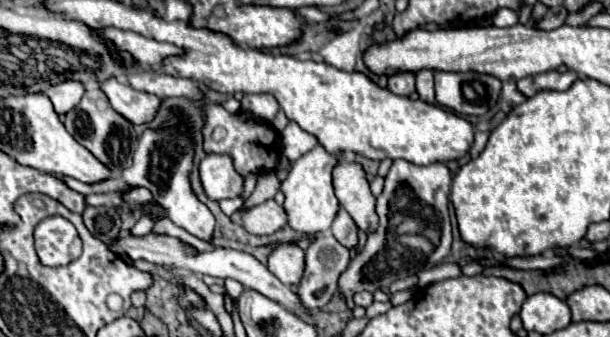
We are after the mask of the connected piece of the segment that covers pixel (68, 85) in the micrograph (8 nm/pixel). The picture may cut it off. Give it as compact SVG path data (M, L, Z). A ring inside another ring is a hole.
M60 82L60 86L50 86L46 96L54 104L56 114L64 116L78 106L84 96L84 86L80 86L80 82Z

